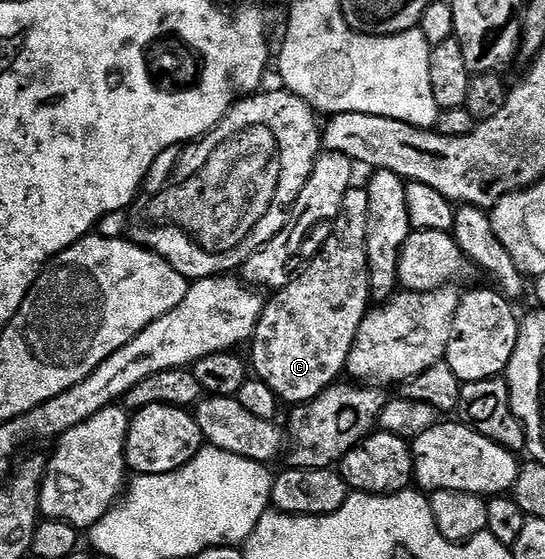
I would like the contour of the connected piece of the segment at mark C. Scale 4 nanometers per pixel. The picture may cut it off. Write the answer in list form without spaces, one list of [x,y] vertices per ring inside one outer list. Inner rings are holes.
[[[354,186],[346,190],[346,198],[342,198],[342,210],[334,221],[336,229],[329,234],[324,249],[309,262],[308,273],[305,276],[297,275],[273,295],[276,296],[273,300],[269,299],[264,305],[256,335],[250,341],[250,368],[262,382],[266,382],[266,386],[270,386],[270,390],[274,390],[274,394],[285,405],[309,404],[337,383],[348,367],[348,356],[352,352],[356,335],[360,332],[365,314],[370,310],[368,300],[373,299],[366,250],[369,210],[367,187]]]

